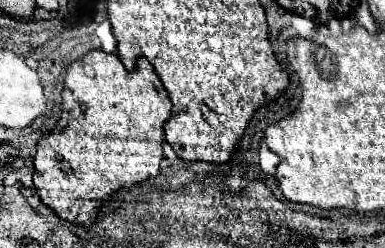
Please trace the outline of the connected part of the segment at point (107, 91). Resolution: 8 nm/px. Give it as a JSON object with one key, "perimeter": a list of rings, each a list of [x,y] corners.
{"perimeter":[[[93,49],[81,59],[73,61],[65,73],[63,113],[51,133],[45,133],[37,145],[35,155],[35,191],[43,203],[55,209],[55,213],[67,221],[91,225],[97,215],[95,209],[101,207],[121,187],[131,187],[133,183],[145,181],[159,173],[159,163],[163,159],[163,123],[171,115],[171,101],[163,89],[161,79],[153,71],[147,59],[137,59],[135,69],[127,71],[117,55]]]}

